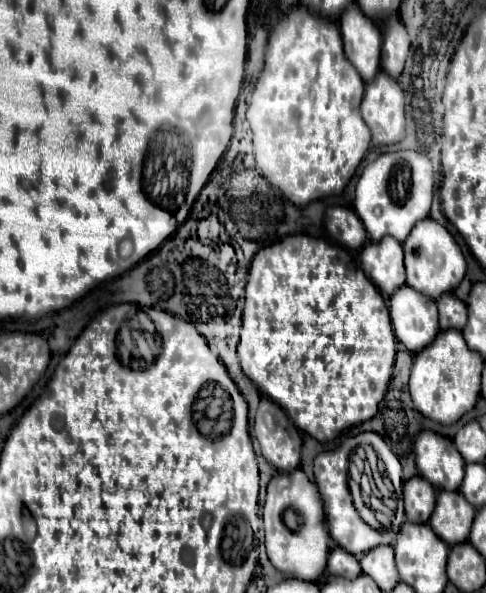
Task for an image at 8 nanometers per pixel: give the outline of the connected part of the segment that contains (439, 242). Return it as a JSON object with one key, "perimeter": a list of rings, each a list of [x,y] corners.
{"perimeter":[[[427,218],[413,226],[409,238],[403,242],[405,250],[405,268],[407,268],[407,286],[413,290],[437,300],[445,292],[455,292],[465,276],[465,258],[453,236],[435,220]]]}

